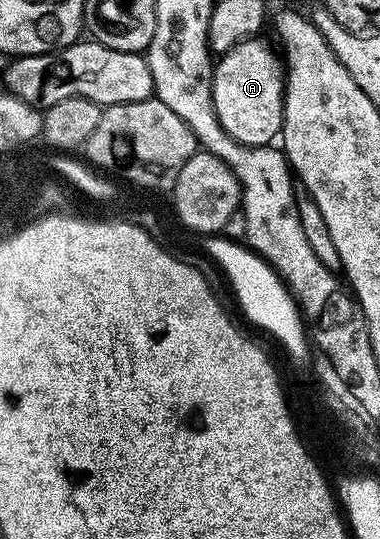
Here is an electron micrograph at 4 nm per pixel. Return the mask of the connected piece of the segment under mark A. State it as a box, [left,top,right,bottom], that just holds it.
[212,39,286,145]

